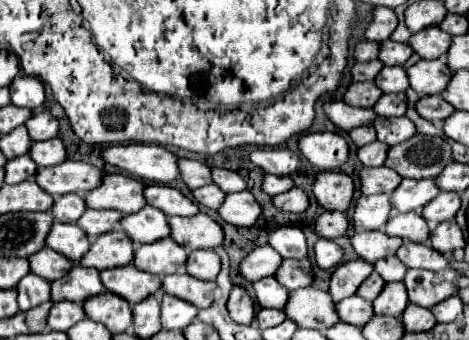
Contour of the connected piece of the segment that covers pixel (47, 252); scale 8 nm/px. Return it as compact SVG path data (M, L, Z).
M45 247L41 249L41 253L35 253L33 257L29 257L29 265L31 271L47 281L57 281L61 277L65 277L65 273L69 273L69 269L75 267L73 261L69 261L65 255Z

